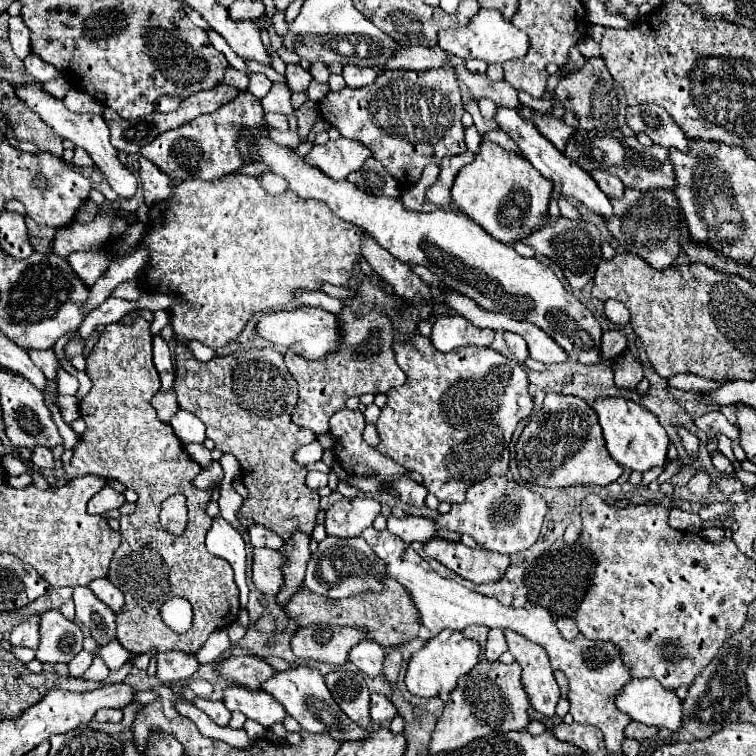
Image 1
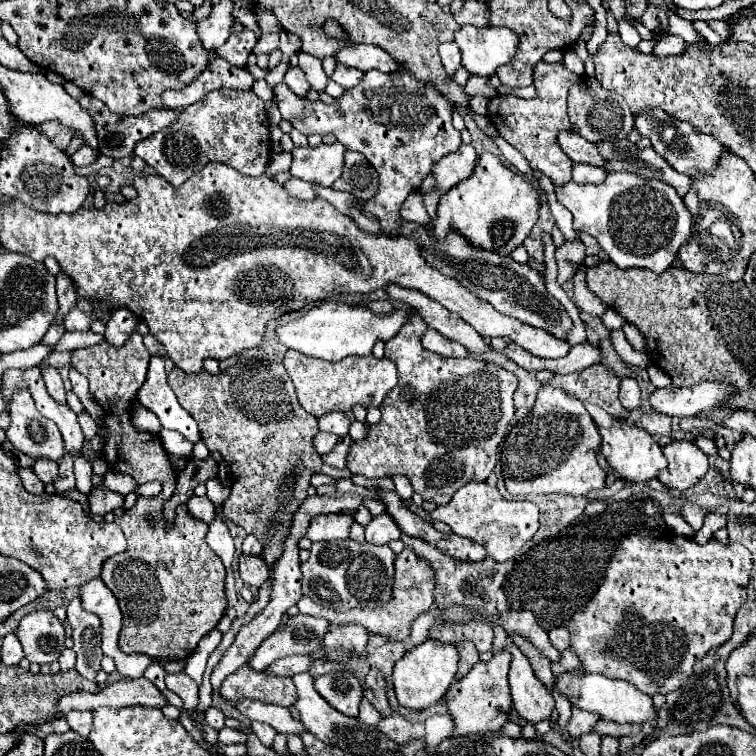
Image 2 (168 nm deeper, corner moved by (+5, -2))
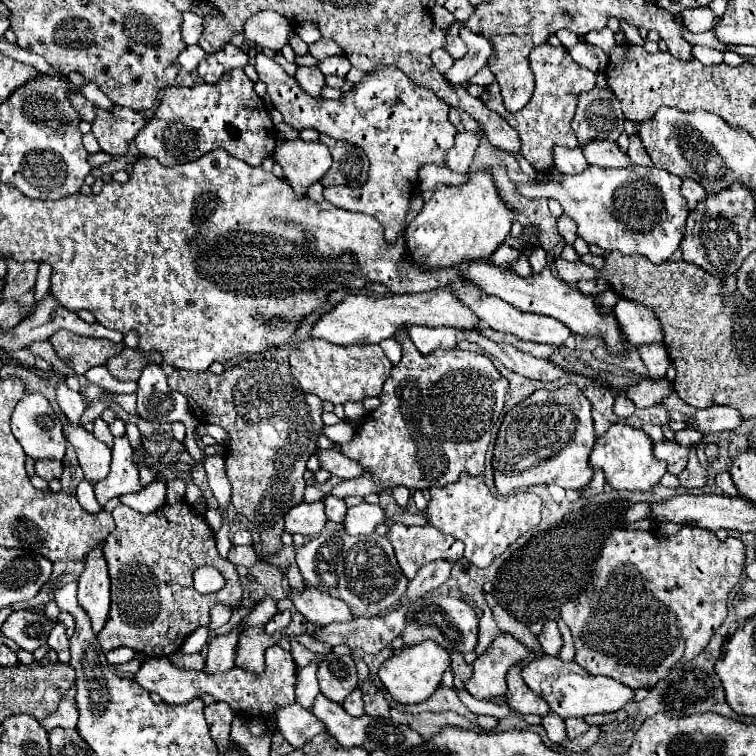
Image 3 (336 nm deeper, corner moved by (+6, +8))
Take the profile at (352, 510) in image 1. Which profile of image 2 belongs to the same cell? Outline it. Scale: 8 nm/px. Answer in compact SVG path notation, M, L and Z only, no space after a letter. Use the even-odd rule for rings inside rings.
M338 512L316 516L308 528L308 538L312 542L334 542L346 540L354 524L354 512Z

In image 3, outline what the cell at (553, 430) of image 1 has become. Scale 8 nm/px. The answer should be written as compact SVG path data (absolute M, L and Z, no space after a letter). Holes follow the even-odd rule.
M577 386L535 390L505 414L497 432L491 462L497 494L505 496L533 484L557 484L565 490L583 490L593 476L593 468L589 466L593 444L591 404Z

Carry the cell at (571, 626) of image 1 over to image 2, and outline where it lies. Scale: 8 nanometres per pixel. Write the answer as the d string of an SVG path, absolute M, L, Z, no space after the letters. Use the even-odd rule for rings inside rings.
M556 626L556 628L552 628L552 630L550 630L550 640L552 640L552 644L554 644L560 652L568 650L568 648L570 648L570 632L568 632L568 628L566 628L566 626Z

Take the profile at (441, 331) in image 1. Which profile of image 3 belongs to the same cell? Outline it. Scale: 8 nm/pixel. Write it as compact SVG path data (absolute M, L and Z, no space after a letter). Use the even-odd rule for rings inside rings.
M409 326L407 336L417 346L421 354L429 354L437 348L455 348L455 332L451 328L427 328L427 326Z

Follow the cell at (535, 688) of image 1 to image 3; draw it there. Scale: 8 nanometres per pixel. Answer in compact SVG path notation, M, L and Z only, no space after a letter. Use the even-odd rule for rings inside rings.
M517 664L507 674L507 688L509 688L509 692L505 694L507 706L513 712L523 714L523 716L525 714L545 716L549 712L549 706L537 694L531 694L531 690L527 690L527 684L521 678L521 668L523 664Z

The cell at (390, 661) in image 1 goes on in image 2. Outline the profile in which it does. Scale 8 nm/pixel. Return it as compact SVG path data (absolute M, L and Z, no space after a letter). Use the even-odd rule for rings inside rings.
M372 668L364 680L364 696L374 704L376 710L380 710L382 716L390 714L388 698L386 698L386 678L380 668Z

